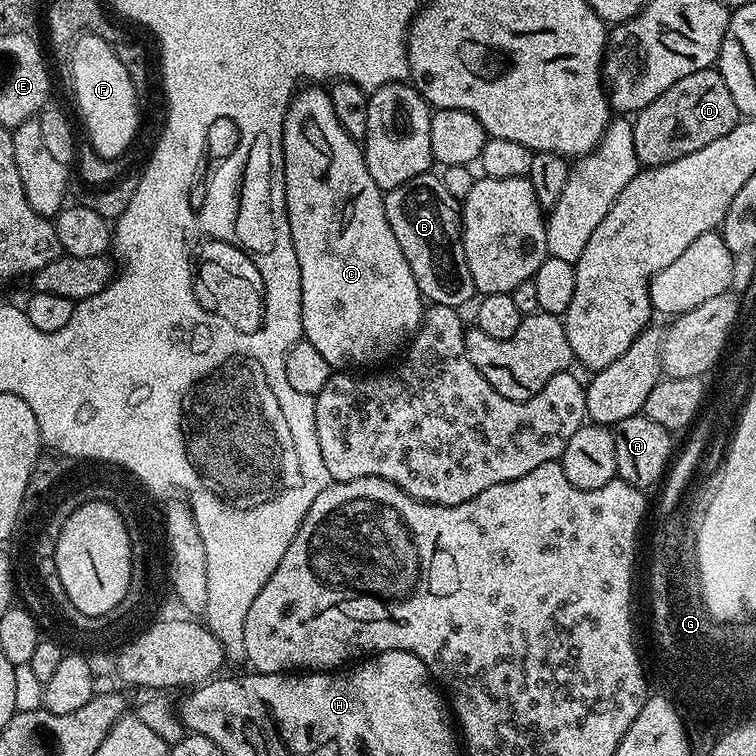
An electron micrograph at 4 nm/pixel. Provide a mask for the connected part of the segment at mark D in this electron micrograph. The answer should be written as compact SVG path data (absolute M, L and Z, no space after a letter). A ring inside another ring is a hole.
M715 67L698 70L694 74L686 74L682 82L674 82L674 86L658 94L650 106L635 113L632 120L634 150L641 165L656 168L659 164L674 162L710 146L714 138L730 134L741 120L738 106L734 106L734 97L730 95L719 70Z

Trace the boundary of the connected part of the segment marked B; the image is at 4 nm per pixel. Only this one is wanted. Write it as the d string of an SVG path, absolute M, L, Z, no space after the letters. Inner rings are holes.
M427 171L402 186L387 189L384 209L390 230L394 230L394 238L398 238L398 246L402 246L406 262L410 262L421 296L432 304L460 310L471 296L477 295L474 278L470 278L470 266L466 266L462 208L450 190L446 190L443 179L432 175Z

